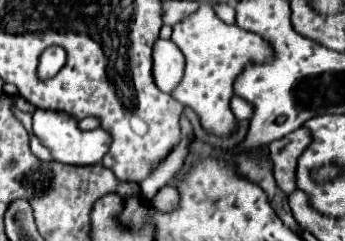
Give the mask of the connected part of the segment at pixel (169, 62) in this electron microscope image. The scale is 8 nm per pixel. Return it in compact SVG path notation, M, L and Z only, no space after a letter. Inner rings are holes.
M158 39L152 49L152 73L154 83L164 93L172 93L172 89L180 83L184 73L184 55L172 41Z

